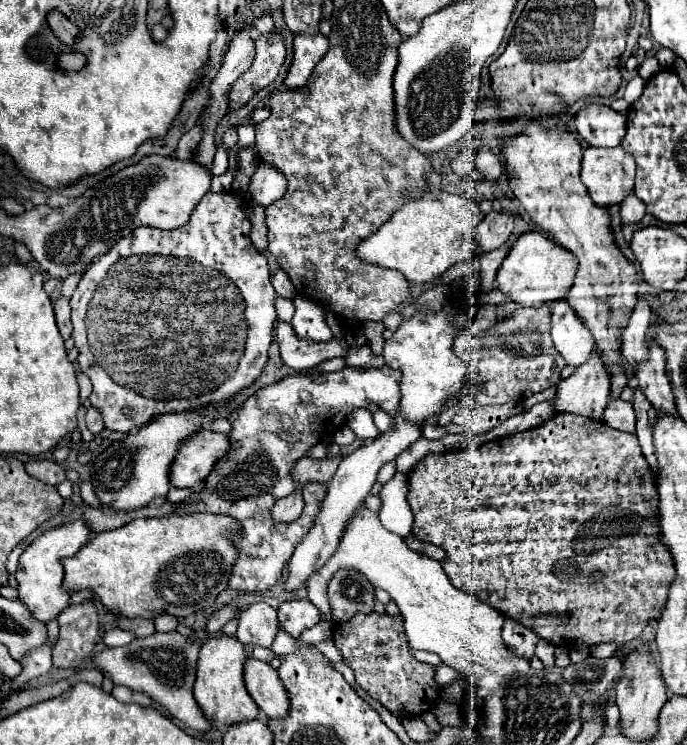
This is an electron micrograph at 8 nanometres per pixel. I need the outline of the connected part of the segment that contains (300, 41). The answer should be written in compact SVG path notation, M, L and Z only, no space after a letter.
M320 31L314 35L296 35L294 37L294 61L290 65L290 71L284 79L286 87L290 91L298 91L306 85L314 65L318 59L328 51L328 37Z

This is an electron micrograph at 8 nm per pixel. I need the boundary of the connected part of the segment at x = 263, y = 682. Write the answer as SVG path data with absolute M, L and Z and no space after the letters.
M248 655L246 667L244 667L244 679L246 679L250 697L256 701L256 705L260 707L266 719L282 721L288 717L290 697L276 669Z

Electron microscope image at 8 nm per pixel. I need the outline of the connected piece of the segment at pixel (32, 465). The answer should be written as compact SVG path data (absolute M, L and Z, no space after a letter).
M28 461L26 471L48 485L60 485L66 481L66 471L54 461Z

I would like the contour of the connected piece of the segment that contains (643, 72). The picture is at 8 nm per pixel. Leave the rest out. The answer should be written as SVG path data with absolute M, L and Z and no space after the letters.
M648 57L648 59L644 59L642 63L640 63L640 67L638 67L638 75L642 77L642 79L650 79L652 75L656 75L660 71L660 65L658 65L658 59L656 57Z

